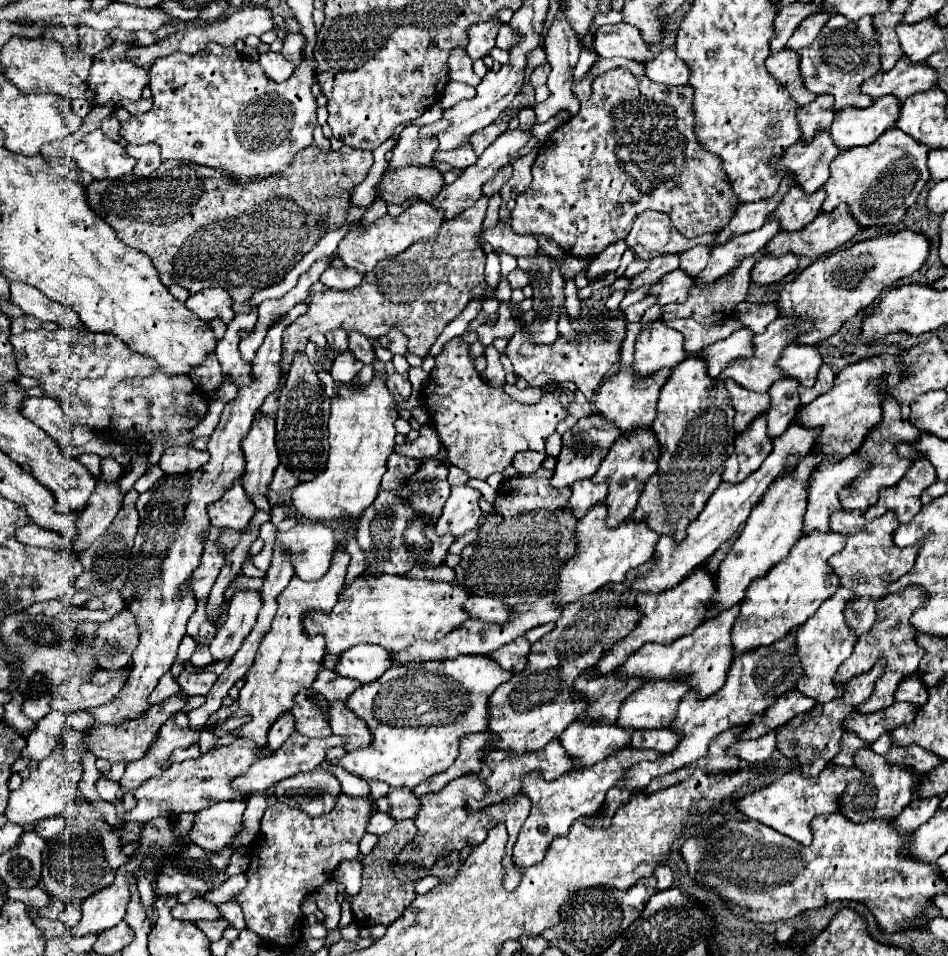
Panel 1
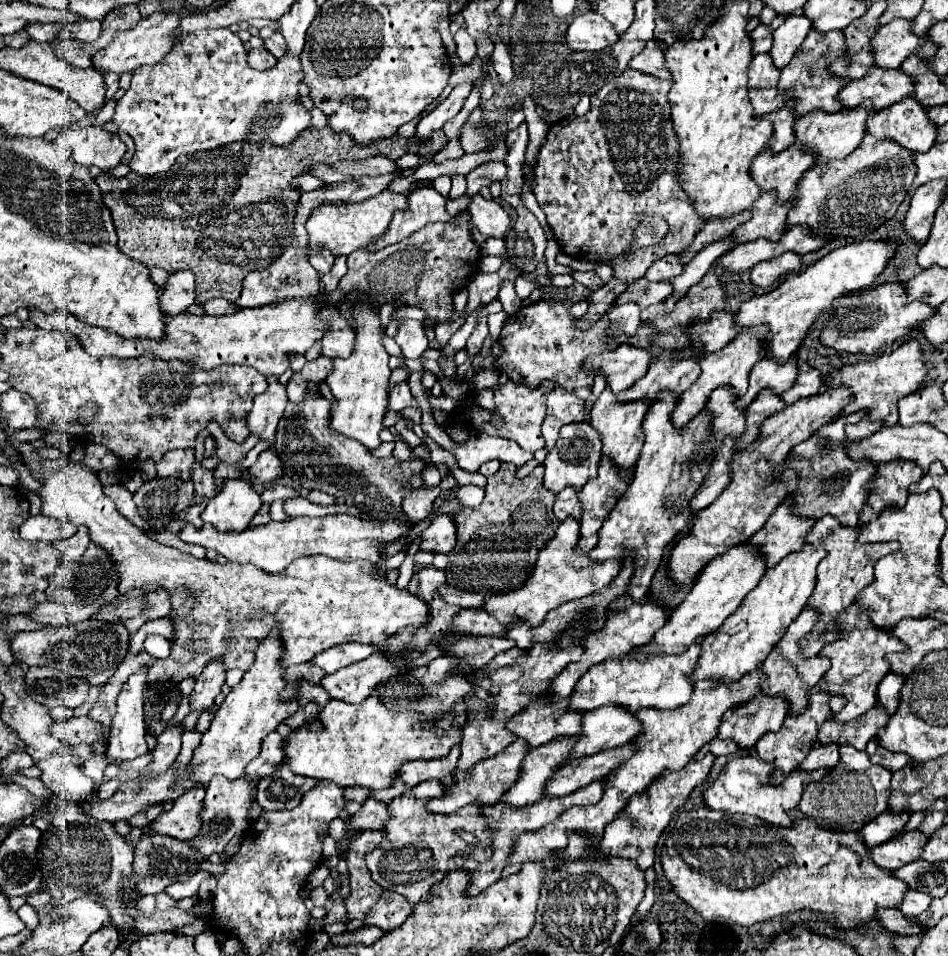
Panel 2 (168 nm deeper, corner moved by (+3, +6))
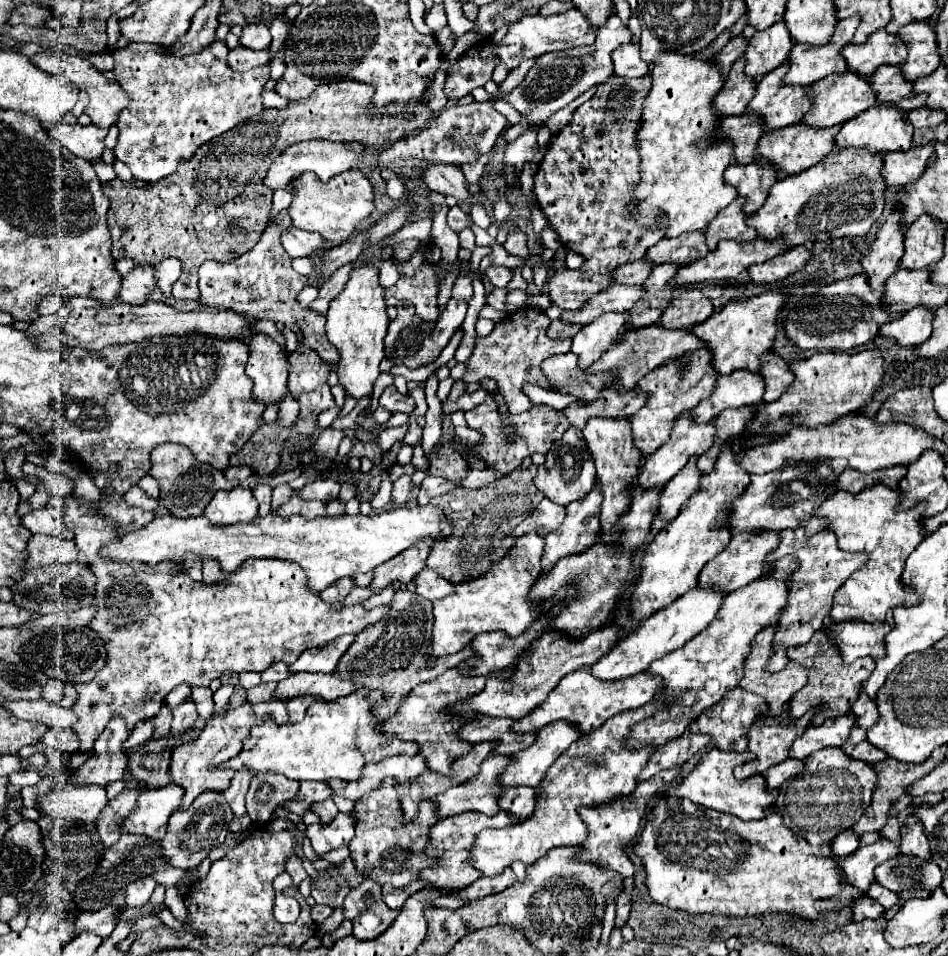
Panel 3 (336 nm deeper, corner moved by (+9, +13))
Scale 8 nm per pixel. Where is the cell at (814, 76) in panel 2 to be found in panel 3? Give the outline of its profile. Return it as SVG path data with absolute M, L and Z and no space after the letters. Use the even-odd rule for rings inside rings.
M788 63L764 75L756 85L756 95L748 103L746 111L760 115L760 119L764 119L766 131L788 127L800 121L804 111L808 111L810 107L804 87L782 85L782 77L786 75L786 71Z

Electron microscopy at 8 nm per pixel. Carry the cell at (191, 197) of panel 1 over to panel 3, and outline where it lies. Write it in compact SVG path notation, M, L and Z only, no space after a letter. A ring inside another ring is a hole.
M340 81L340 83L324 83L320 87L316 87L316 91L308 97L308 99L300 99L296 103L290 103L288 101L288 107L286 109L266 109L264 113L256 115L256 119L250 119L248 123L242 123L240 127L234 127L230 129L228 133L208 141L206 145L202 145L196 155L190 159L190 161L182 161L178 171L166 179L162 179L160 183L140 183L140 181L134 181L134 183L122 183L120 179L114 179L112 183L106 183L104 185L104 195L110 199L110 211L108 211L108 229L110 229L110 235L112 235L112 257L114 259L120 259L120 257L130 257L132 261L136 261L138 265L158 265L162 259L168 259L168 257L176 257L182 261L182 275L180 279L176 281L176 287L174 287L174 297L178 299L196 299L196 271L198 267L208 261L208 259L214 259L214 261L220 261L220 263L228 263L232 259L238 259L242 253L250 251L258 241L260 241L260 235L264 233L266 229L266 223L270 219L270 209L272 209L272 191L262 183L262 179L266 177L266 171L272 163L272 159L276 159L284 149L288 149L290 145L294 143L300 143L300 141L308 141L308 139L328 139L328 141L346 141L346 143L352 143L352 141L358 141L366 147L382 147L382 145L388 145L388 143L394 143L398 141L400 137L404 137L404 133L400 131L406 131L407 128L404 128L404 123L406 121L412 120L414 117L419 117L423 115L430 114L431 111L427 107L428 98L426 96L426 91L418 98L410 100L404 105L404 103L399 103L395 107L398 110L393 111L370 111L370 105L372 105L372 97L374 97L374 87L368 87L366 83L356 83L356 81Z

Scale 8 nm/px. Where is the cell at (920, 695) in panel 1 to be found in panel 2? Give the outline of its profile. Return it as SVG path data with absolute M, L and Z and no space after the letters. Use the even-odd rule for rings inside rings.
M890 672L890 674L886 674L886 678L884 678L884 680L880 682L880 686L878 686L878 702L880 702L882 706L886 706L886 710L888 710L890 714L894 714L896 708L898 708L900 690L902 690L902 680L904 680L902 676Z

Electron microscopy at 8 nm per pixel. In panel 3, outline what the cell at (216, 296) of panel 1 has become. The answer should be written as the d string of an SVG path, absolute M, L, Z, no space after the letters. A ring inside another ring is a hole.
M142 265L132 269L126 277L122 277L122 287L118 297L126 303L144 303L148 301L146 297L152 293L154 287L156 287L154 267Z

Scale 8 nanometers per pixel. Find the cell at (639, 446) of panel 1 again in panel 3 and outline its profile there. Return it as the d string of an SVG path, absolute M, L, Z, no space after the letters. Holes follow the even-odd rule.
M594 487L584 501L574 501L566 507L564 523L544 539L542 573L548 573L558 559L584 553L596 543L600 533L600 501L602 495Z

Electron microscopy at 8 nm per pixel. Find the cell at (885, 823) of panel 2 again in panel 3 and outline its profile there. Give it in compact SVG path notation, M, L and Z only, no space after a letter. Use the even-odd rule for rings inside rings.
M844 831L840 833L834 841L832 841L832 853L834 857L846 857L850 853L854 853L858 849L858 835L854 835L852 831Z

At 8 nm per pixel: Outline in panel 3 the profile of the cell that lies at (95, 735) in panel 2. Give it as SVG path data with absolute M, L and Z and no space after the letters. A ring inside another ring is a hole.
M38 699L38 701L4 701L4 707L18 719L32 723L42 723L46 727L72 727L76 723L76 713L64 709L62 705Z

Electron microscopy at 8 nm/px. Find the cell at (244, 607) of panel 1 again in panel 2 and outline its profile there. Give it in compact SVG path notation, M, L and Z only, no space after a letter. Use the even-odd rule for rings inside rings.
M210 662L210 666L206 666L206 670L200 674L196 682L196 688L190 696L190 708L200 712L210 708L224 684L226 684L226 670L222 670L222 662Z

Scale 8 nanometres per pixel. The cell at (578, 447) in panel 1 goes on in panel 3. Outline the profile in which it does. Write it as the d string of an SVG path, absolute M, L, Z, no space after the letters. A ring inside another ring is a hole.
M570 427L568 431L564 431L560 443L556 443L558 449L562 451L554 451L546 455L546 463L538 467L538 475L534 479L534 485L538 491L544 493L546 499L560 503L560 505L568 505L572 501L580 501L584 499L584 495L588 495L588 491L592 491L592 485L596 485L596 469L592 467L592 457L588 455L588 449L584 447L584 439L582 433L576 427Z

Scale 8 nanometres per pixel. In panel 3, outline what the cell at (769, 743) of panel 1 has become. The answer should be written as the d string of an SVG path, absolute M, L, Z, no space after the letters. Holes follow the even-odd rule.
M686 731L680 739L674 739L674 741L666 743L666 745L656 747L656 751L650 755L648 763L640 771L638 783L640 781L648 781L652 775L656 775L662 769L672 769L672 767L682 765L684 761L694 757L698 751L702 751L706 745L710 745L710 737L708 735L688 733Z

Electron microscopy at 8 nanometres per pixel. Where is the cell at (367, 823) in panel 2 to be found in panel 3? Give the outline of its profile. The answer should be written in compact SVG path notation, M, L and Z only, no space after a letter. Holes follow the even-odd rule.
M338 813L338 817L328 825L308 825L306 837L310 839L316 853L326 853L330 849L346 847L348 841L354 837L354 825L356 817L352 813Z

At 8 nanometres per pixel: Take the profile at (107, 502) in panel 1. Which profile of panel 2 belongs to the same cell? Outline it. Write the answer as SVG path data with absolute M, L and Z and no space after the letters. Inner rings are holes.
M80 526L78 532L76 532L72 538L54 542L54 546L56 546L56 548L60 550L60 554L62 554L62 562L64 562L64 564L80 560L80 556L82 556L84 550L88 548L88 544L90 544L90 532L86 530L86 526Z

